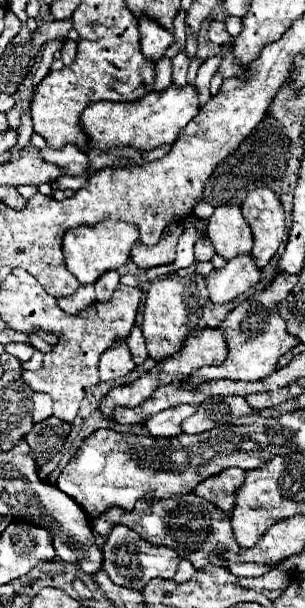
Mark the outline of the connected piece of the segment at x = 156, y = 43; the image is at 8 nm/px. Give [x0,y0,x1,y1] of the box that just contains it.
[139,16,173,62]

